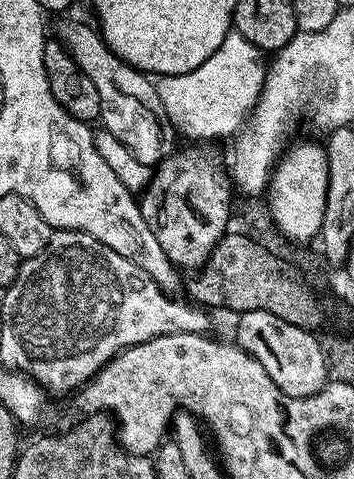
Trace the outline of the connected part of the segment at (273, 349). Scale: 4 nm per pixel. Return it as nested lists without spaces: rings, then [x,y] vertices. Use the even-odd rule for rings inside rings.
[[[272,311],[240,313],[237,314],[236,321],[238,321],[238,326],[235,327],[234,333],[238,336],[236,338],[238,348],[243,349],[248,355],[252,355],[252,359],[256,359],[256,363],[260,363],[260,367],[264,367],[264,371],[268,371],[272,383],[276,383],[276,387],[280,387],[283,395],[286,397],[311,397],[328,384],[328,353],[324,345],[313,337],[315,334],[311,330],[296,327],[292,323],[280,319],[280,315],[272,315]]]

